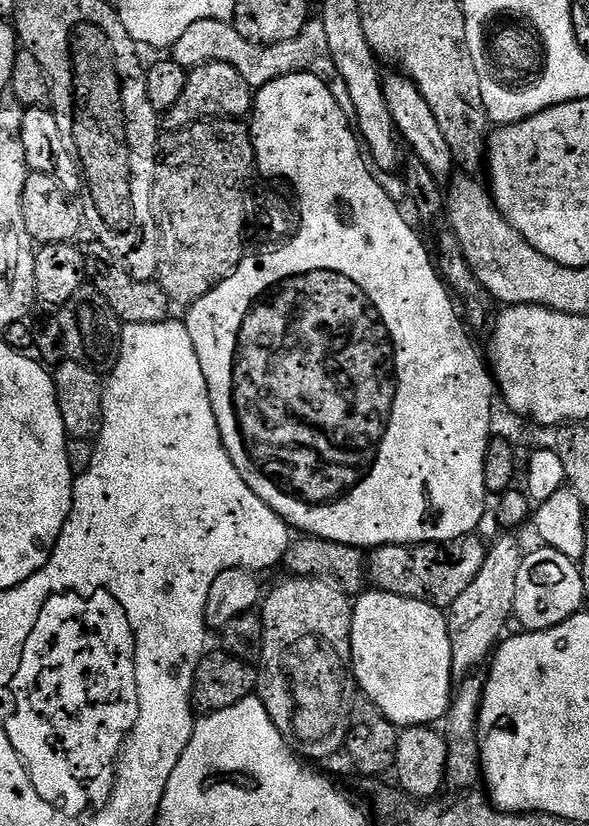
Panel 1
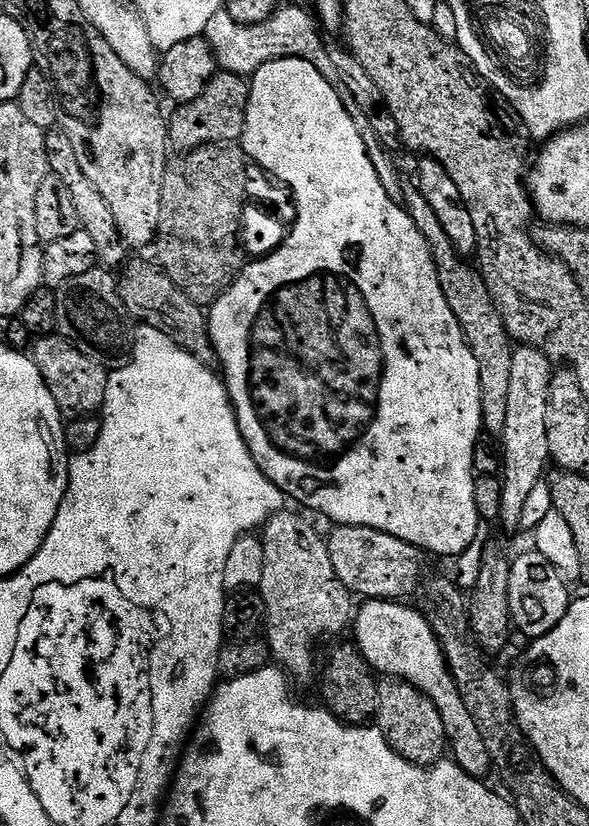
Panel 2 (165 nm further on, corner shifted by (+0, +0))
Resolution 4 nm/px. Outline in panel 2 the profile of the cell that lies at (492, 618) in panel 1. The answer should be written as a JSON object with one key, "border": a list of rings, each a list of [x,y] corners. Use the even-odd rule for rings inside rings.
{"border":[[[520,346],[515,349],[511,363],[509,406],[506,411],[505,430],[502,435],[502,487],[499,489],[500,514],[499,523],[504,523],[514,530],[520,528],[522,522],[522,505],[528,495],[545,479],[544,467],[550,464],[546,434],[546,408],[554,385],[554,364],[539,348]]]}

